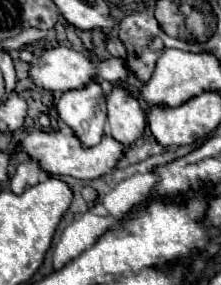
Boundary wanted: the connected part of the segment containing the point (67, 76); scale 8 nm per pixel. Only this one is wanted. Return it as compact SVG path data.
M56 47L56 49L46 49L42 53L40 63L32 65L30 77L38 87L44 87L48 91L70 91L70 89L82 89L92 81L108 81L112 85L122 83L128 77L128 67L122 59L116 59L116 57L92 61L70 47Z

